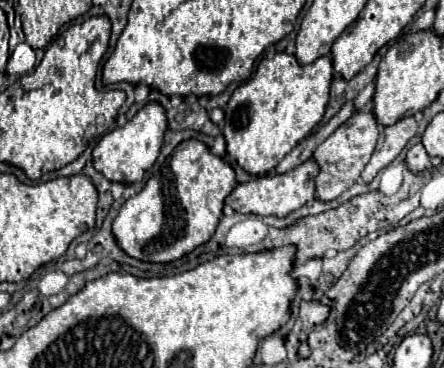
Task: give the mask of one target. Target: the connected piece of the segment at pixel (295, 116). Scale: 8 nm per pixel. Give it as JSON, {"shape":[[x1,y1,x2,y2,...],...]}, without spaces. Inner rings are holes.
{"shape":[[274,53,270,59,262,59,258,63,256,73,244,81,230,97,224,113,224,137,228,145,228,155,238,161,238,165,248,171,250,175,264,175,270,173,284,157,290,153,298,141,312,133,312,129,322,121,328,99,330,99,330,83,332,83,332,59,320,57,310,65,300,65,294,55,288,53]]}

